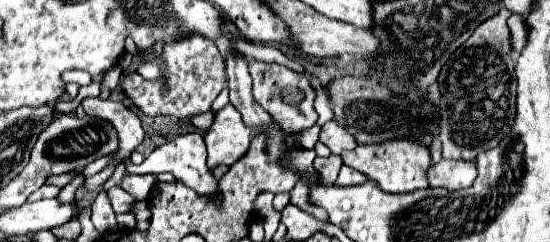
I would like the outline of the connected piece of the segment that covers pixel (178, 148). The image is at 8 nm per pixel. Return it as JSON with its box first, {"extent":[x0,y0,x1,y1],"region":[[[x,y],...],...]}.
{"extent":[126,133,220,205],"region":[[[186,133],[180,135],[168,143],[164,143],[162,147],[158,147],[154,153],[150,153],[142,165],[126,165],[128,173],[136,173],[136,175],[160,175],[160,173],[172,173],[180,183],[184,183],[187,187],[193,189],[204,197],[212,197],[212,201],[216,201],[216,205],[220,205],[220,193],[216,193],[216,185],[218,181],[212,177],[210,180],[204,180],[204,174],[210,173],[206,167],[206,143],[202,133]]]}

